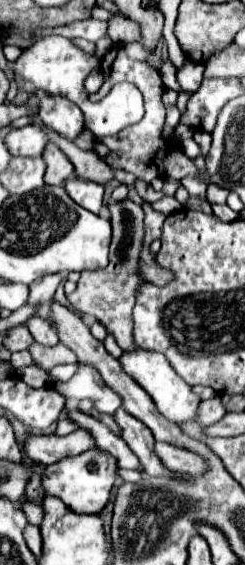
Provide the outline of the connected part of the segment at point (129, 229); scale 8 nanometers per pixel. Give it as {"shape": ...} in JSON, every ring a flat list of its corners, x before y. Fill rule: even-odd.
{"shape":[[123,200,123,202,109,202,109,210,111,210,111,226,113,226,113,240,111,240,111,252,109,252,109,264,107,268,101,270,83,270,81,278,77,282,77,290,73,294,69,294,69,302,75,306,75,310,97,318,117,340,117,344,123,350,131,350,135,348,135,342,131,338,133,334,133,318,131,318,131,310,135,306,135,290,139,288,139,282,143,282,143,278,139,278,137,274,137,260,139,260,139,252,141,252,141,240,143,240,143,210,139,204,131,202,131,200]]}

